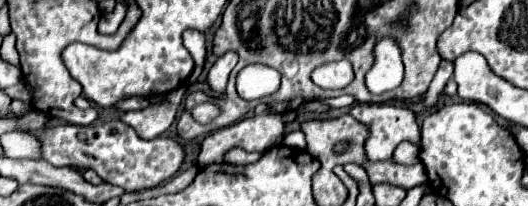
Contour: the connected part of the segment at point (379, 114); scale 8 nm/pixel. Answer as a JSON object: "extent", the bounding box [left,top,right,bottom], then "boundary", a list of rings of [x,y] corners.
{"extent":[349,104,421,162],"boundary":[[[353,104],[349,114],[359,120],[361,124],[367,126],[367,160],[369,162],[381,162],[381,160],[389,160],[393,150],[397,148],[397,144],[401,144],[403,140],[411,140],[411,144],[419,146],[421,144],[421,128],[415,122],[415,114],[407,108],[397,108],[393,104]]]}

